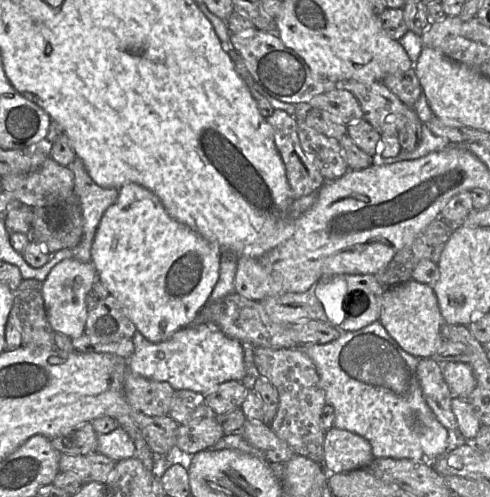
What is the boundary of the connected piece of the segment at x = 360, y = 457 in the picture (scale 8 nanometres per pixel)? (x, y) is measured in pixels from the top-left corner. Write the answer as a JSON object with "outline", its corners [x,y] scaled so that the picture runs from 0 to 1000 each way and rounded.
{"outline":[[[682,857],[663,869],[659,913],[667,954],[749,942],[763,924],[743,879]]]}

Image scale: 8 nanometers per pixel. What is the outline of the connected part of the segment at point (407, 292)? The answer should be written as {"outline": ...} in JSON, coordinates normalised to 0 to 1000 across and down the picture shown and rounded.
{"outline":[[[843,561],[786,581],[773,648],[814,696],[841,716],[878,720],[904,692],[898,662],[906,646],[890,594],[880,575]]]}

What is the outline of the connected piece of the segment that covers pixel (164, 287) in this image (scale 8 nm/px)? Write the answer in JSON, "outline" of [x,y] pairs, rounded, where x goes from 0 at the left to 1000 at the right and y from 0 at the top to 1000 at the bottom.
{"outline":[[[261,368],[241,384],[239,404],[212,427],[198,457],[186,529],[222,594],[249,616],[280,666],[310,690],[333,688],[359,666],[398,650],[408,624],[429,606],[455,507],[437,485],[347,437],[329,402],[304,380]]]}

